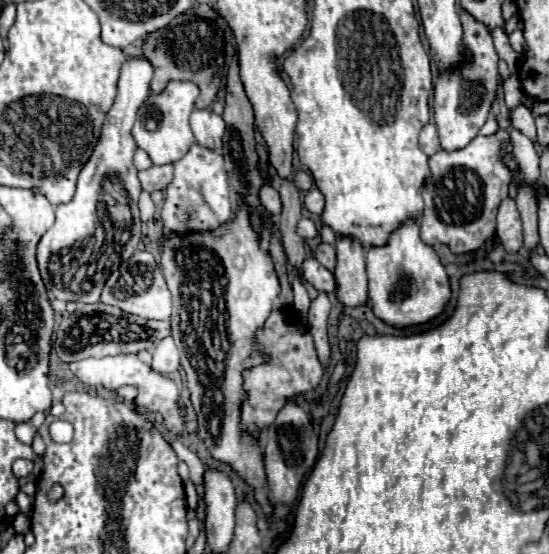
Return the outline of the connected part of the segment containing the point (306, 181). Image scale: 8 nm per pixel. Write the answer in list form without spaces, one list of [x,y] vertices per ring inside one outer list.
[[[296,170],[296,172],[294,172],[294,184],[296,184],[302,192],[306,192],[306,190],[310,190],[310,188],[314,186],[314,178],[312,178],[312,174],[306,172],[306,170]]]

